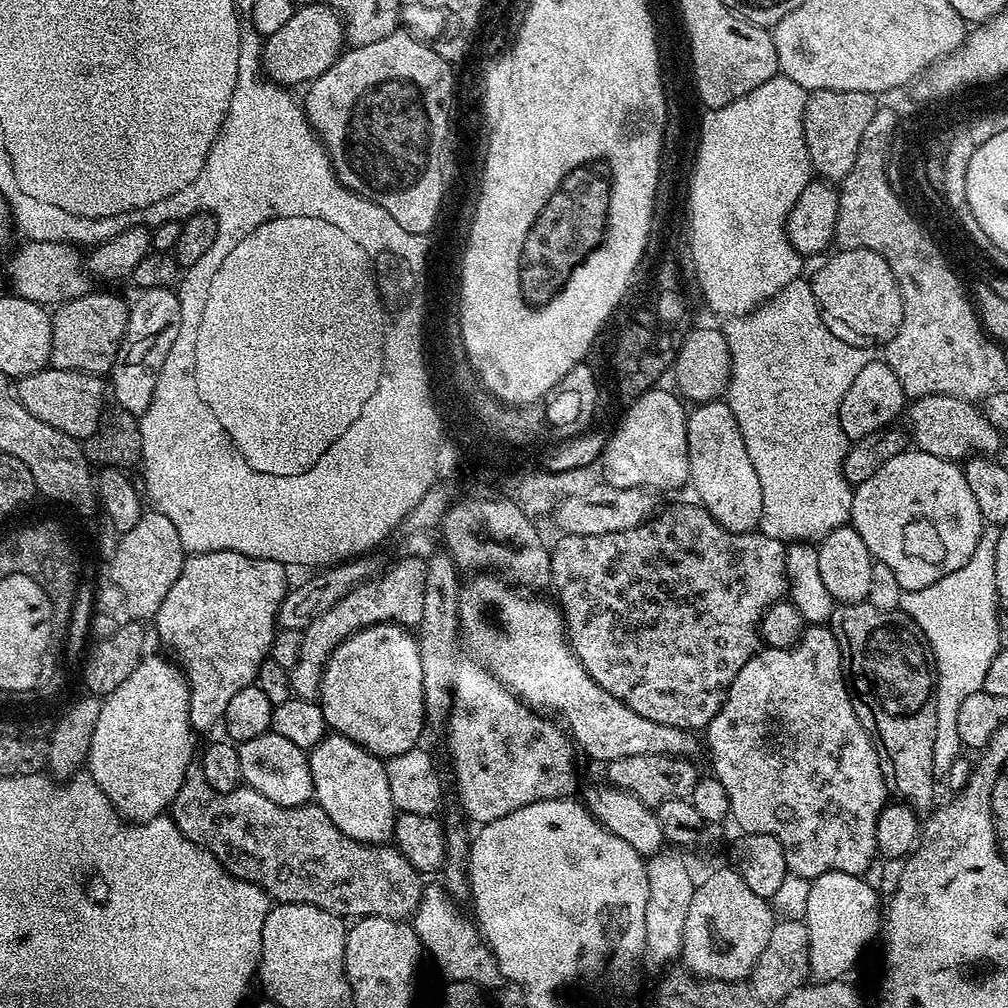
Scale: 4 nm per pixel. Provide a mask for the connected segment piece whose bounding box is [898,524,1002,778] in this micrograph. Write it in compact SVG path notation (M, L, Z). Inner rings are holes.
M984 524L980 530L978 546L974 546L974 554L954 574L946 574L946 578L938 578L930 586L913 592L901 591L899 611L908 614L914 623L924 632L924 639L928 642L931 659L934 661L936 673L936 729L934 730L934 772L937 777L947 777L950 766L961 759L962 745L958 738L958 709L962 701L975 692L981 691L986 682L986 670L990 670L990 662L994 662L996 652L1000 649L1002 637L1000 637L1000 620L996 617L998 609L996 595L996 571L994 562L998 554L998 538L1001 525ZM912 600L920 600L912 608Z

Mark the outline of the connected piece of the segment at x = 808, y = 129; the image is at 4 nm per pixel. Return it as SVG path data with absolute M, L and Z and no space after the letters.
M818 90L804 101L804 137L813 173L825 182L843 182L858 158L858 142L878 110L877 97L858 90Z

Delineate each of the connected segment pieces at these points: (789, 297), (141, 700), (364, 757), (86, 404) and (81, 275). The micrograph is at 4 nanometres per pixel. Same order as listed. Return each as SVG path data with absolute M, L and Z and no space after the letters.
M796 282L787 284L775 298L766 304L761 304L753 312L748 312L744 316L733 316L723 321L722 331L732 355L732 377L728 383L726 403L742 430L742 442L746 442L746 454L750 454L750 462L754 462L754 471L757 472L758 482L762 485L762 514L758 525L759 531L781 542L819 542L834 529L845 527L852 515L854 488L844 476L844 456L848 453L850 444L845 439L840 425L840 403L842 398L846 398L846 390L850 390L854 378L858 378L862 366L866 366L874 359L874 352L872 348L850 346L842 342L842 338L835 336L826 326L824 319L820 317L820 307L817 306L815 300L810 298L811 283L799 284Z
M145 655L134 674L130 674L122 686L103 697L88 747L86 768L92 781L104 791L113 808L128 822L153 820L161 815L171 805L174 794L178 794L178 786L182 786L186 770L194 762L194 729L188 717L188 682L183 671L173 661L172 664L160 656Z
M339 734L325 735L311 749L308 757L315 803L350 838L363 844L388 844L396 825L397 810L390 798L390 782L386 782L385 761L359 748L350 738Z
M44 368L33 376L23 377L18 384L18 399L22 406L42 422L54 426L78 441L83 441L98 426L105 415L104 396L106 400L106 384L101 377L92 376L88 372L71 372L65 368Z
M33 240L25 243L25 248L20 248L8 260L8 284L13 293L36 304L45 306L59 306L66 301L76 300L91 291L92 286L86 282L88 274L84 265L83 255L74 244L63 244L53 240Z

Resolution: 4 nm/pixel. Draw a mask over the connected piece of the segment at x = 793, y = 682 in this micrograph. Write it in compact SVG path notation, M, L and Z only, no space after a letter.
M808 626L805 627L804 635L800 637L800 642L792 648L769 648L767 646L761 647L757 651L756 655L751 656L746 662L746 666L742 666L742 670L738 670L738 678L734 678L734 682L728 687L728 694L724 697L724 704L718 710L718 714L713 718L706 729L706 735L708 735L708 744L706 740L706 748L712 751L712 768L711 771L722 782L722 786L726 786L726 794L730 794L730 816L736 824L740 827L741 833L757 832L758 834L770 834L774 838L778 838L778 842L782 846L782 850L786 854L786 862L788 863L788 871L793 876L801 876L803 880L813 881L817 880L822 874L827 872L845 872L851 876L863 877L867 873L868 869L873 867L874 861L877 859L878 849L876 847L876 827L878 826L878 818L880 812L884 809L886 801L889 799L890 793L888 787L884 785L884 775L882 774L882 766L880 765L880 759L876 753L876 745L866 734L866 730L858 722L858 718L854 714L854 706L852 705L852 695L848 693L848 682L844 678L844 659L840 653L840 647L838 642L834 638L831 627L828 626Z

